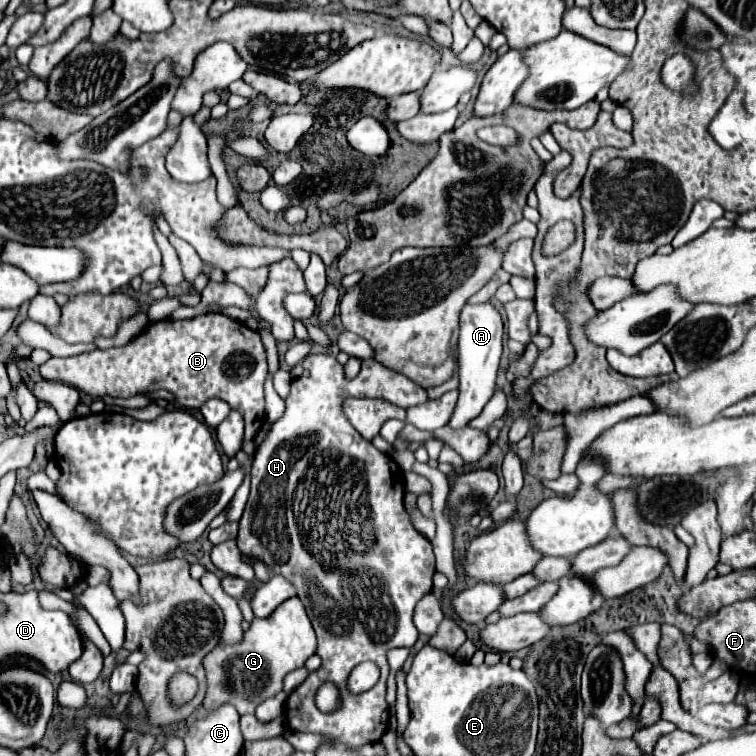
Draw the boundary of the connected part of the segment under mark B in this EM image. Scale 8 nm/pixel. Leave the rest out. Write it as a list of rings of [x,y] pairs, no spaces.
[[[206,313],[194,319],[182,321],[154,321],[144,331],[134,335],[126,347],[112,347],[112,349],[94,349],[90,353],[82,353],[76,357],[64,359],[48,359],[40,365],[40,373],[44,379],[50,381],[64,381],[72,387],[78,387],[94,397],[102,397],[104,393],[110,397],[134,397],[158,389],[168,389],[176,395],[178,405],[188,409],[198,409],[204,405],[206,399],[218,397],[224,399],[232,409],[240,411],[246,421],[246,439],[252,441],[254,435],[260,431],[264,423],[264,379],[268,373],[266,363],[266,349],[260,341],[258,331],[248,329],[242,321],[230,319],[222,313]]]

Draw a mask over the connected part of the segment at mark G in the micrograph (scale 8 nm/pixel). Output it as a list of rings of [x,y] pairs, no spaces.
[[[298,597],[284,601],[270,617],[254,619],[250,629],[244,633],[244,641],[234,647],[218,645],[206,655],[204,667],[208,677],[208,691],[204,707],[216,709],[230,703],[240,715],[254,713],[254,709],[268,697],[282,691],[282,681],[286,673],[300,669],[310,655],[316,653],[316,633]]]

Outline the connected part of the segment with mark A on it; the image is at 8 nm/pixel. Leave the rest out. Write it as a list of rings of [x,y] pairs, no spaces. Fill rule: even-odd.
[[[492,303],[466,305],[460,315],[460,397],[448,427],[460,429],[476,419],[496,391],[496,371],[502,355],[502,317]]]

